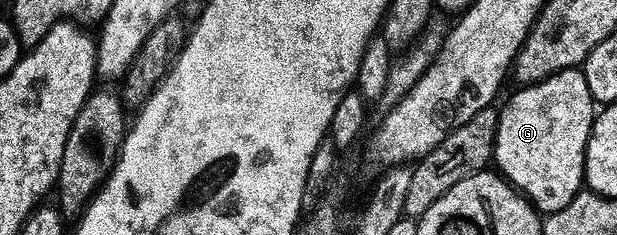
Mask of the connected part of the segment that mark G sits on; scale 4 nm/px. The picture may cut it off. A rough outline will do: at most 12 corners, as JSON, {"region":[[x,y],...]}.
{"region":[[583,70],[520,89],[494,163],[541,216],[585,190]]}

